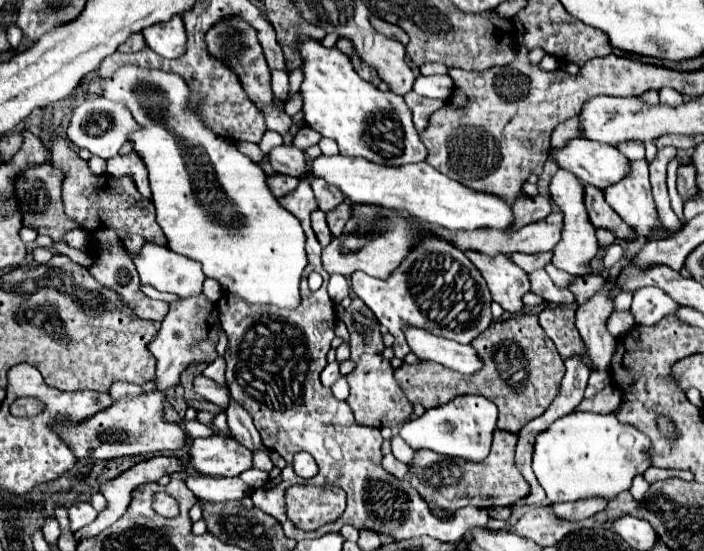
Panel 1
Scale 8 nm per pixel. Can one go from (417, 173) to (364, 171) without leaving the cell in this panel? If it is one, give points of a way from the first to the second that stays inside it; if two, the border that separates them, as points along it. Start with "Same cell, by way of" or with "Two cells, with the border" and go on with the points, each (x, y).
Same cell, by way of (390, 175)

